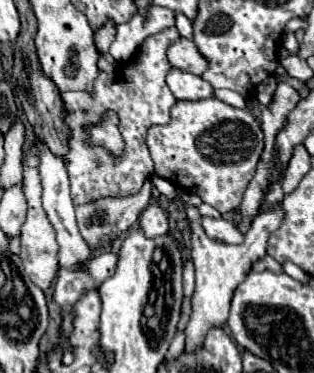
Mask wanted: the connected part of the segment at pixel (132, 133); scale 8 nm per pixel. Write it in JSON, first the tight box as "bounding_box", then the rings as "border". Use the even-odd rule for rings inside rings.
{"bounding_box":[61,28,179,204],"border":[[[167,28],[159,34],[149,36],[137,50],[139,60],[129,60],[119,64],[113,74],[101,72],[93,84],[91,92],[65,92],[61,100],[67,110],[65,122],[71,128],[71,150],[65,156],[65,166],[71,180],[71,198],[73,204],[93,202],[105,196],[129,196],[137,194],[147,178],[153,176],[151,152],[145,144],[147,130],[155,124],[167,124],[171,120],[171,106],[177,102],[171,90],[165,84],[165,76],[171,70],[165,50],[169,44],[179,40],[175,28]],[[105,112],[115,112],[119,118],[119,132],[123,136],[125,148],[119,158],[111,158],[103,146],[91,146],[87,142],[87,126],[103,122]]]}

